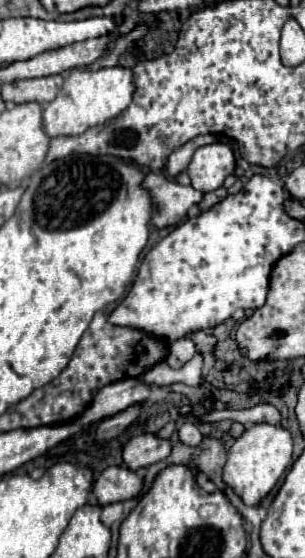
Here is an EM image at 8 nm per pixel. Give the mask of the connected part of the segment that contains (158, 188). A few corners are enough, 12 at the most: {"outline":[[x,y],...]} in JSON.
{"outline":[[148,172],[143,185],[157,207],[151,223],[177,225],[203,193],[161,173]]}

